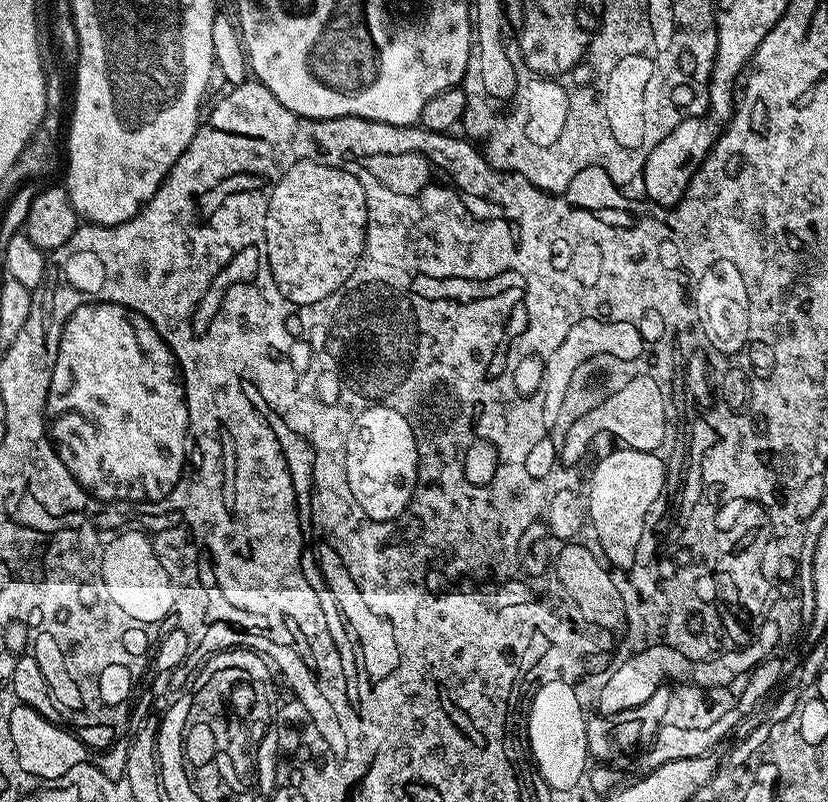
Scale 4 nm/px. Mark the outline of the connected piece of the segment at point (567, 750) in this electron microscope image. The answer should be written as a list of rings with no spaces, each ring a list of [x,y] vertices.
[[[550,686],[540,692],[536,708],[532,708],[532,748],[536,748],[538,760],[536,769],[543,772],[546,778],[552,778],[555,784],[566,786],[572,784],[574,779],[584,780],[582,770],[582,718],[584,715],[579,710],[574,710],[574,692],[562,686]]]

